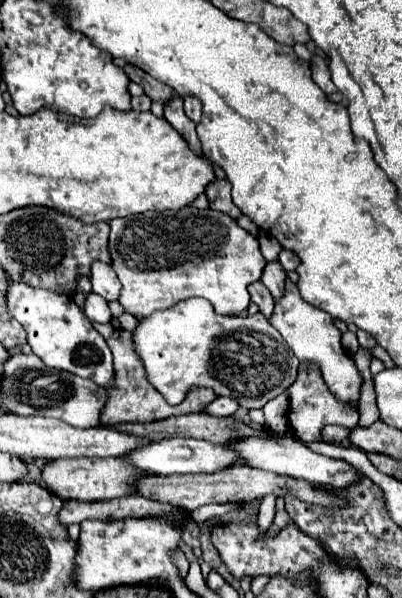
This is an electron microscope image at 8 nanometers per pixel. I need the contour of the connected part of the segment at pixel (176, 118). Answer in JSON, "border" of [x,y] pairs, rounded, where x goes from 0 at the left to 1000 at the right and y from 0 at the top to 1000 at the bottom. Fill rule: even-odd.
{"border":[[[430,162],[410,176],[410,199],[460,229],[460,236],[470,239],[470,246],[490,259],[500,259],[500,239],[495,239],[490,222],[485,222],[485,206],[460,192],[460,186],[455,186],[455,166],[450,162]]]}

